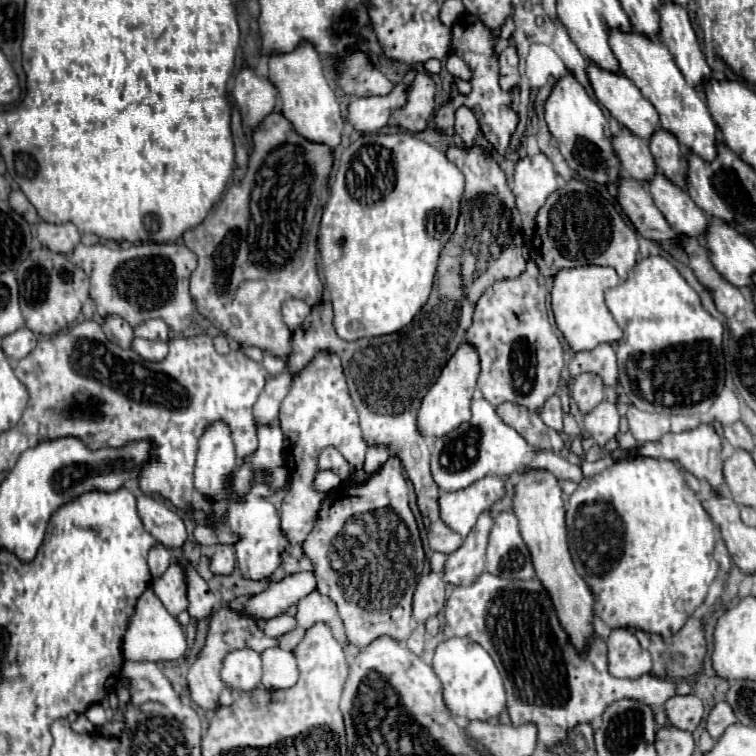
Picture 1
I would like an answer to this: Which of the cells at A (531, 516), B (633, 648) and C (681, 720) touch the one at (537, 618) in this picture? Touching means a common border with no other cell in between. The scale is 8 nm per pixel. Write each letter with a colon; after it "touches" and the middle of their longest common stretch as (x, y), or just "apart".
A: touches (559, 620)
B: touches (609, 670)
C: touches (667, 699)

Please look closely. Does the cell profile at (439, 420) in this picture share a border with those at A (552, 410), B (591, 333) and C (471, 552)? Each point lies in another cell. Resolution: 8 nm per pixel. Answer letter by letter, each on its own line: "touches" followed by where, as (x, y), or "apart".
A: apart
B: apart
C: apart

